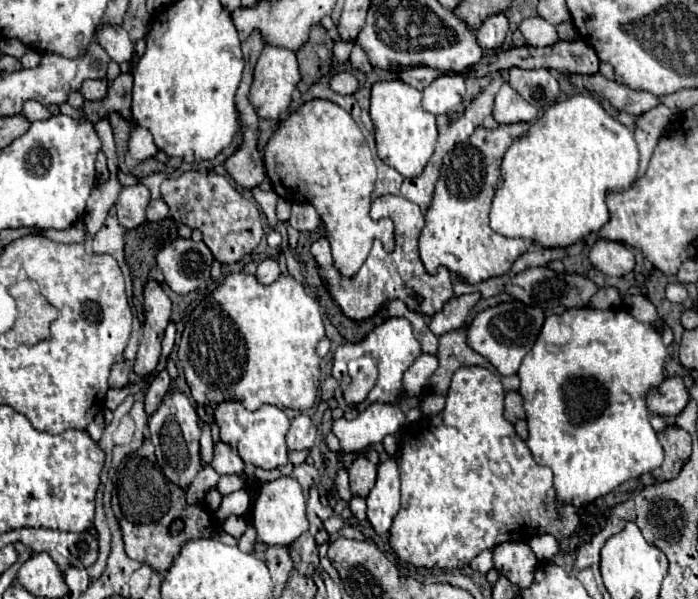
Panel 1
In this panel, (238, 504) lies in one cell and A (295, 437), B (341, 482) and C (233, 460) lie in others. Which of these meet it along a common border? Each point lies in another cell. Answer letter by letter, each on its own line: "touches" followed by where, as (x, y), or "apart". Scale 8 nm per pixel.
A: apart
B: apart
C: apart

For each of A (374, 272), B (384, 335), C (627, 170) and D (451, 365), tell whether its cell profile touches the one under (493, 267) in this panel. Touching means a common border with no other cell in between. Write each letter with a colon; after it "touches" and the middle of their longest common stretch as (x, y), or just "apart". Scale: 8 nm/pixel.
A: touches (421, 258)
B: apart
C: touches (494, 193)
D: apart

